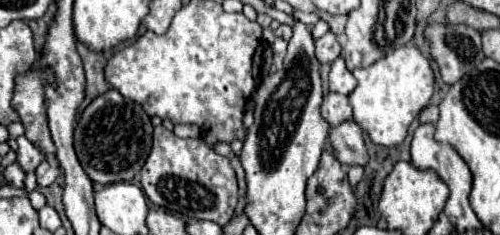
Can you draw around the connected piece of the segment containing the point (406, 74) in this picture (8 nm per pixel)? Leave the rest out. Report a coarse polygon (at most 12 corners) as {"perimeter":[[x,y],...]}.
{"perimeter":[[407,44],[355,68],[353,120],[399,146],[433,94],[433,70]]}

